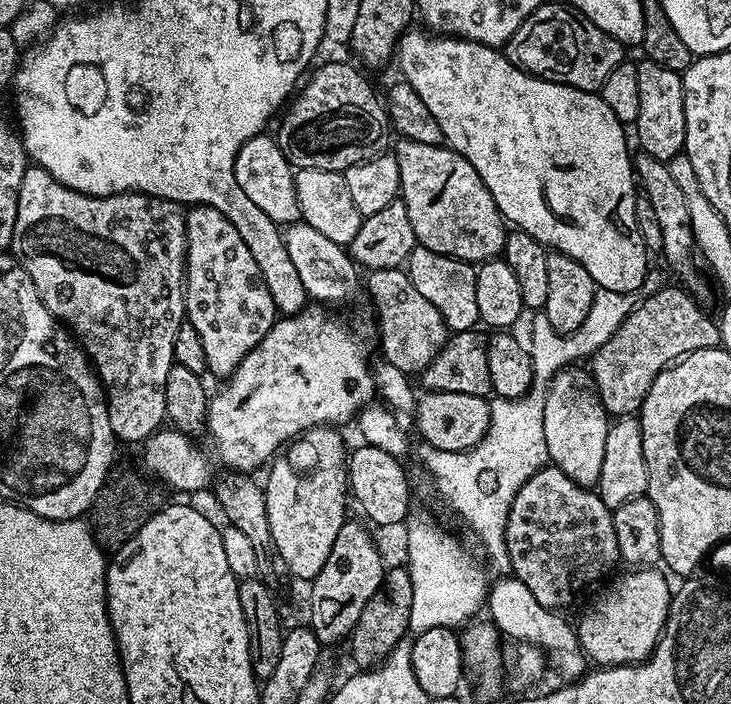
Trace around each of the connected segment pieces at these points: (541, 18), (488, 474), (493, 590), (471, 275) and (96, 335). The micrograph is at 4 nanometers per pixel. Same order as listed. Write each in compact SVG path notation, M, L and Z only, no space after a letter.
M546 2L531 12L522 26L514 30L502 51L515 68L523 68L531 75L555 84L596 92L602 82L606 82L610 70L614 70L614 66L625 59L625 45L619 44L613 36L594 26L594 22L590 22L590 18L583 16L576 8L564 4Z
M649 270L646 274L646 278L642 282L642 286L638 286L638 290L633 292L619 292L618 290L606 290L605 288L597 288L594 294L594 303L590 306L590 314L586 314L586 322L582 322L582 326L578 326L578 330L571 332L569 336L563 336L558 334L554 330L554 326L550 326L550 318L546 318L543 314L536 314L532 320L532 344L530 340L530 351L532 354L532 386L529 388L525 396L519 396L517 400L506 400L503 398L492 398L488 400L488 409L490 410L490 426L488 427L487 434L482 438L482 442L478 442L476 447L470 449L468 452L451 452L450 450L438 450L437 448L430 448L427 446L421 447L420 460L424 463L424 468L426 471L432 475L432 480L436 483L436 488L440 491L440 496L465 520L466 523L472 527L472 532L477 536L478 539L484 543L484 548L488 551L488 556L496 564L504 564L508 558L508 551L506 550L506 522L508 521L508 515L510 514L510 506L514 502L514 498L518 494L518 490L522 490L522 486L526 486L526 482L534 474L538 474L538 470L542 470L548 463L548 451L546 450L546 442L544 441L544 407L546 406L546 394L548 393L548 384L553 378L564 368L575 365L577 362L583 358L591 358L595 352L601 348L606 342L610 342L610 338L614 334L614 330L618 330L618 326L622 326L622 322L626 322L626 318L634 309L641 304L646 298L650 298L650 294L654 294L659 290L659 288L665 287L666 280L660 272L656 270Z
M506 576L494 580L489 587L486 610L501 635L515 642L532 644L544 652L549 667L554 668L563 683L575 683L587 673L588 660L581 650L575 627L570 626L561 613L542 606L520 579Z
M418 246L408 255L406 271L422 298L426 298L437 308L438 314L442 314L449 333L470 332L480 324L476 268L471 263Z
M30 166L22 174L22 186L18 190L18 214L14 222L14 234L10 245L21 266L30 274L30 282L34 282L34 290L38 290L38 298L50 310L73 337L78 341L88 357L106 397L110 430L117 441L125 440L128 444L139 445L157 431L166 420L166 374L170 374L174 363L174 338L178 334L180 325L185 323L184 311L184 259L186 258L186 215L185 205L147 196L144 192L117 192L115 196L88 196L73 188L67 188L58 178L54 178L45 168Z

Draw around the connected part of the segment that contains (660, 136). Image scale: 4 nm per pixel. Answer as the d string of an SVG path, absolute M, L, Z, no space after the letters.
M647 58L636 64L638 70L638 118L634 125L640 148L662 161L681 155L686 142L686 110L684 109L684 81L681 73L666 70L658 62Z

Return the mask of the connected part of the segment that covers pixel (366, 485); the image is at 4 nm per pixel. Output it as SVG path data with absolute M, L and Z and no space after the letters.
M361 443L361 448L353 447L348 458L348 486L353 501L360 503L360 508L369 516L377 529L392 528L395 524L403 525L409 519L408 507L412 504L412 488L408 485L408 476L397 457L374 445Z

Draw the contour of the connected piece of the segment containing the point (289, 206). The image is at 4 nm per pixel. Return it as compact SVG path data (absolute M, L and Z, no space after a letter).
M261 134L250 138L238 150L238 158L234 162L234 178L238 178L238 186L246 193L246 198L266 214L275 224L289 226L300 220L300 206L296 193L296 172L292 163L282 154L271 135Z

